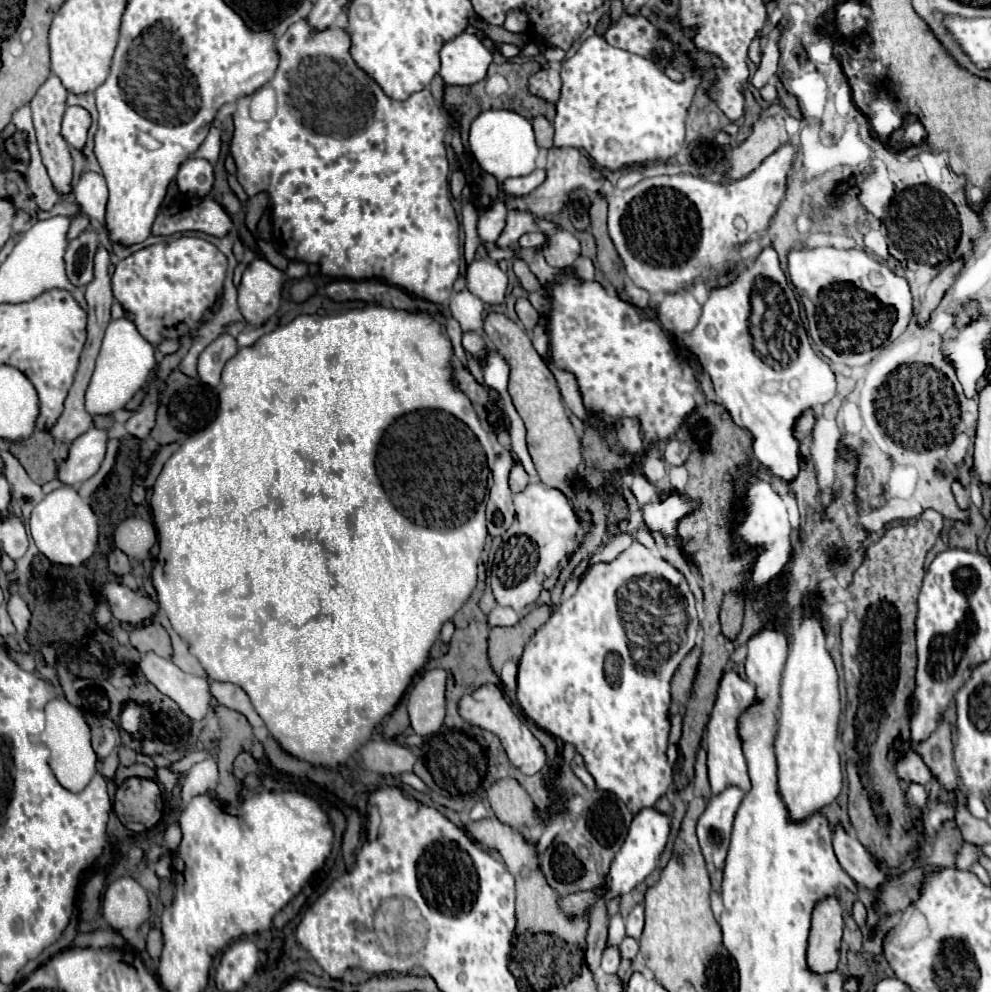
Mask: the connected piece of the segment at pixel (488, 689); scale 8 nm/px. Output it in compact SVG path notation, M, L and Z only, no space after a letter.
M481 685L473 693L467 693L459 701L459 715L463 721L467 721L473 727L481 727L485 731L491 731L501 739L501 745L505 747L509 759L513 765L517 765L525 775L535 775L545 767L545 751L541 743L533 737L533 733L527 729L527 725L511 711L509 703L505 701L503 693L495 685Z

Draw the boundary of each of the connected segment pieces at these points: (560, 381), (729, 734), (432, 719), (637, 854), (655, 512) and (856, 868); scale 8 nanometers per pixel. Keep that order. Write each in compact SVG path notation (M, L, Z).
M551 367L553 375L555 375L555 381L559 385L559 391L561 391L561 397L563 401L567 403L567 407L579 417L585 421L587 417L587 411L585 411L585 405L583 405L583 397L581 397L581 391L579 391L579 385L577 385L577 377L571 373L571 371L565 371L565 369L559 369L559 367Z
M731 669L725 671L719 685L715 707L711 711L711 719L707 723L707 767L709 767L709 781L713 795L719 795L727 787L739 787L745 793L751 789L751 781L747 775L747 761L743 755L743 743L739 737L739 717L755 703L759 703L755 685L741 679Z
M431 669L413 685L407 701L411 727L421 737L441 731L445 719L445 669Z
M647 807L647 809L641 809L633 817L627 839L625 839L623 847L619 849L619 853L615 855L615 861L611 863L611 869L607 873L607 891L605 891L607 899L629 893L631 889L635 889L641 881L645 881L655 871L657 861L667 845L669 833L671 833L671 813L661 813L655 807Z
M671 489L667 497L657 495L643 507L643 523L649 531L659 533L663 539L679 539L679 521L691 515L695 509L699 509L699 501Z
M837 823L833 831L833 849L843 871L857 883L877 893L879 885L885 881L885 871L879 863L869 855L869 851L853 837L849 837L841 823Z

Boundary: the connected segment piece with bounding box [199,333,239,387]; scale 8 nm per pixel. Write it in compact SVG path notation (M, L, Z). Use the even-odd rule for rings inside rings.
M229 333L219 335L201 355L199 355L199 377L203 383L215 387L219 385L219 377L223 365L237 353L237 341Z

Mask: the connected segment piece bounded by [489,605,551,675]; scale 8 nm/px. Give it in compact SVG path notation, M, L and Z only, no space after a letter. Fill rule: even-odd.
M551 605L535 607L513 627L493 627L489 633L489 663L499 675L501 665L511 659L519 661L527 641L551 617Z

